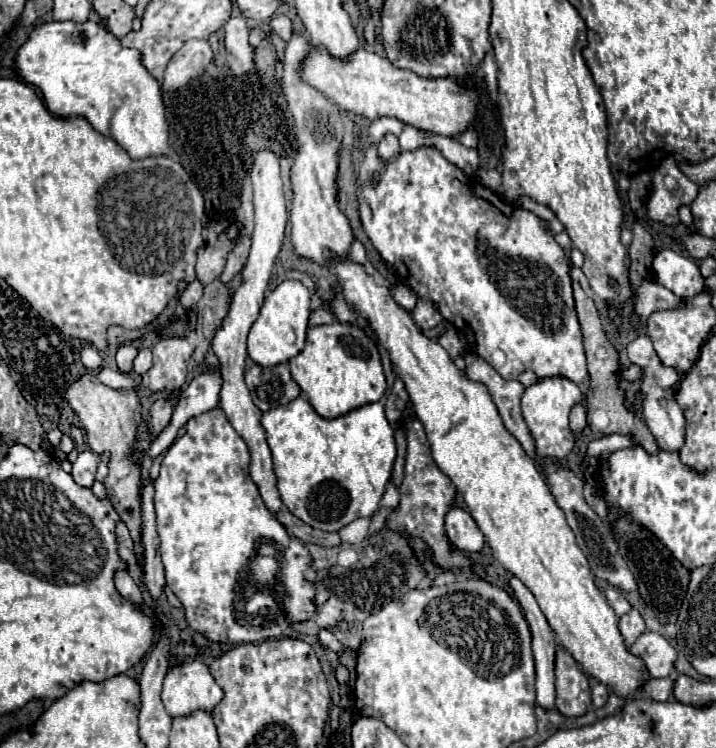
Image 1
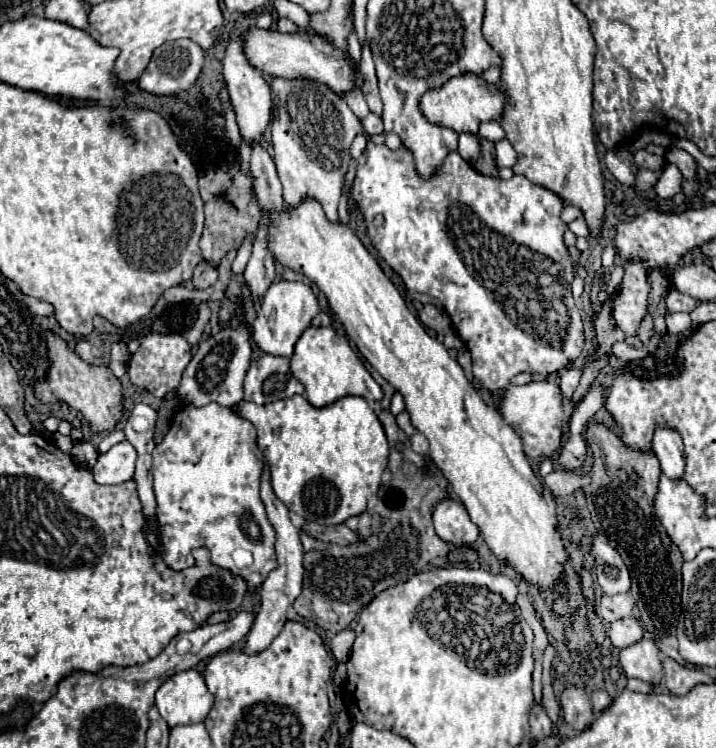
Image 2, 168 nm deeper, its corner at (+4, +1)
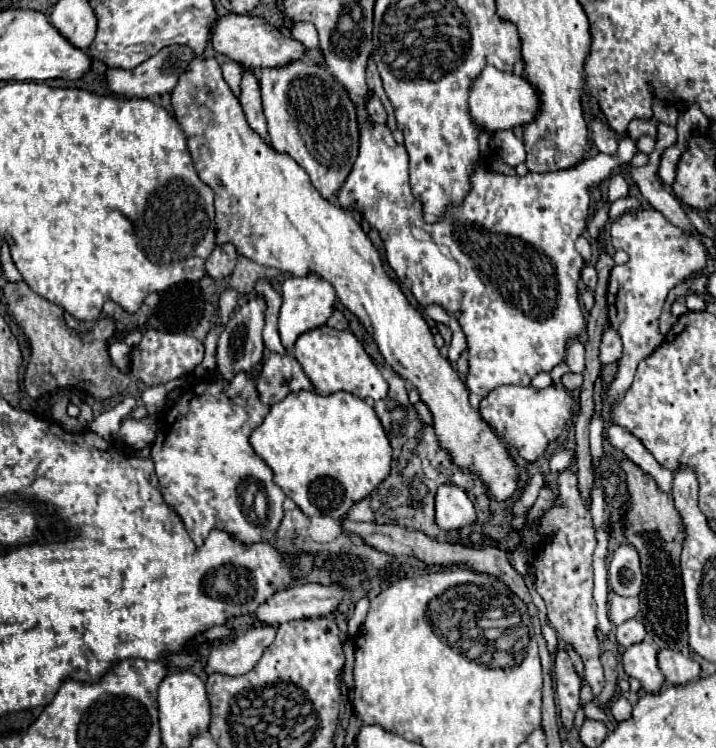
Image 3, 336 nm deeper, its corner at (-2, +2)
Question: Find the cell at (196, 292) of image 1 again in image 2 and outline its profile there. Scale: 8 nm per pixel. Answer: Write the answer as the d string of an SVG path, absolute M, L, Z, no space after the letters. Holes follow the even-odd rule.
M200 261L198 267L194 269L194 287L196 289L206 289L210 285L214 285L218 279L218 269L212 265L212 263L206 263L206 261Z

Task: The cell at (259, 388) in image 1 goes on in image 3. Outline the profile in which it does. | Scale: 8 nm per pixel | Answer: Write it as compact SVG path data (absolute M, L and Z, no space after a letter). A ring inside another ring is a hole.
M270 352L256 380L256 390L262 402L272 406L284 400L290 392L312 390L312 384L292 354Z

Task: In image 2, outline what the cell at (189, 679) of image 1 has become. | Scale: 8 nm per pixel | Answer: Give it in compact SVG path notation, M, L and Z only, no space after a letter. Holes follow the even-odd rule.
M196 669L172 675L156 691L156 707L170 729L186 723L202 723L212 705L214 695Z

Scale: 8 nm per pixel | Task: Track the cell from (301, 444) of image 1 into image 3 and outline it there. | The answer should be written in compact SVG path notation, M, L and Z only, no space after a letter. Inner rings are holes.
M302 390L302 392L292 392L292 394L288 394L282 402L270 406L270 410L268 410L268 414L264 416L262 424L252 432L250 444L252 444L252 448L256 450L256 454L258 454L260 458L264 458L264 462L272 468L272 472L274 472L274 482L282 488L282 492L284 492L288 498L292 498L292 500L296 502L296 506L298 506L306 516L316 516L316 514L320 514L320 516L330 516L330 518L334 518L334 520L346 518L348 512L350 512L350 508L352 508L356 502L360 502L360 500L364 500L366 496L370 496L370 494L378 488L378 484L388 478L390 466L392 466L392 448L390 448L390 442L388 442L388 436L386 436L384 428L380 426L380 418L376 416L376 412L374 412L372 406L368 406L362 398L356 398L356 396L348 394L348 392L334 392L334 394L330 394L330 396L316 396L316 392L304 392L304 390Z

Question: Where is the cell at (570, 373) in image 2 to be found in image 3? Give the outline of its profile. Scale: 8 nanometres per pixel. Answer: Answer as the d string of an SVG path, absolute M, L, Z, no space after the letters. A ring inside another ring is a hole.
M574 340L566 352L566 364L572 374L582 374L584 372L584 346Z

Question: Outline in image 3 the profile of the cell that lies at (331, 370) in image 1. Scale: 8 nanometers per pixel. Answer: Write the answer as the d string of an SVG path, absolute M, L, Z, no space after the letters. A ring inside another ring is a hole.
M318 326L314 330L304 332L294 346L294 358L304 368L306 376L314 384L316 394L330 396L334 392L350 392L358 398L382 400L388 394L388 384L374 366L372 358L364 352L362 344L350 332L338 332L330 326Z

